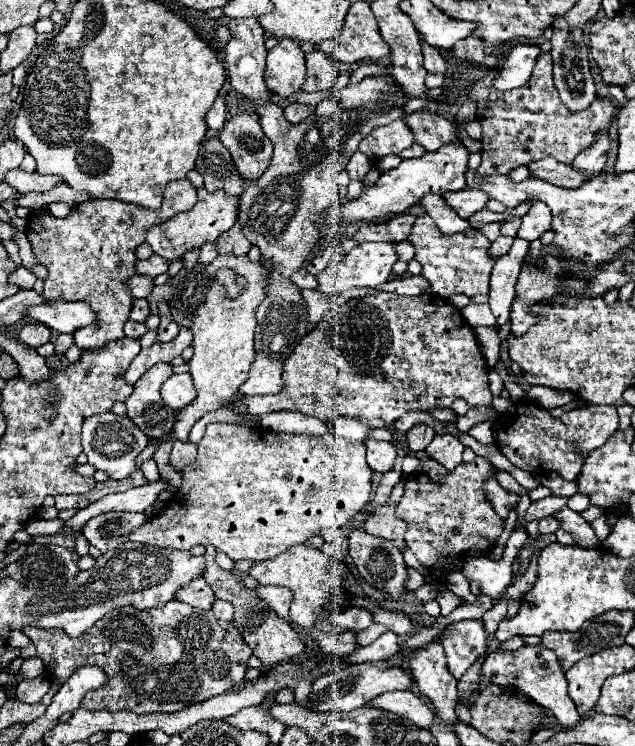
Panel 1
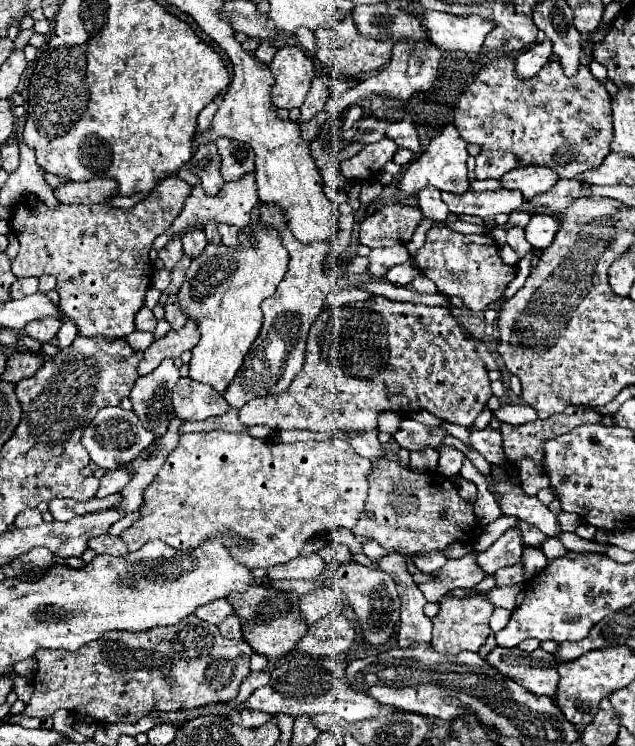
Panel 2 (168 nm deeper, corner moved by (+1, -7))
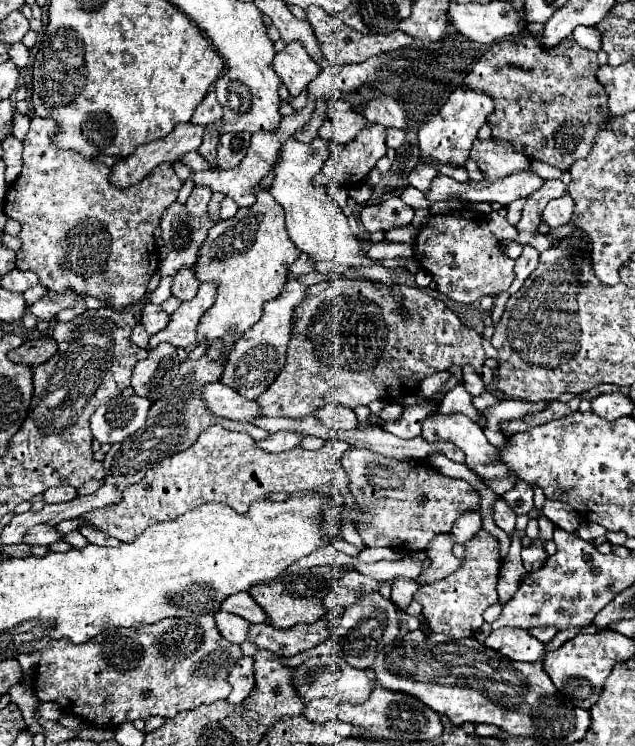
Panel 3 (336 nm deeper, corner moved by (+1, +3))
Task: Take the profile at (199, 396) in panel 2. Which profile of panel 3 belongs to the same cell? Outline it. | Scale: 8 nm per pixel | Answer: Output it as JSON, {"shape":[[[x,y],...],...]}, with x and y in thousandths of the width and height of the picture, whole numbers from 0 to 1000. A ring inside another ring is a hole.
{"shape":[[[346,511],[321,516],[318,538],[337,556],[372,562],[372,564],[391,564],[406,556],[406,543],[400,543],[400,538],[384,535],[365,519]]]}

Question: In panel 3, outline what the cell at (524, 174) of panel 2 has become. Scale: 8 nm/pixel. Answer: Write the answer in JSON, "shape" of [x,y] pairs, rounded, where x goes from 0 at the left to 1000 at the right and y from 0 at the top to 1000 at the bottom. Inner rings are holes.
{"shape":[[[765,186],[765,189],[746,189],[740,213],[753,218],[753,224],[762,232],[762,240],[781,243],[791,240],[809,229],[838,229],[838,213],[825,205],[816,205],[803,200],[803,194]]]}

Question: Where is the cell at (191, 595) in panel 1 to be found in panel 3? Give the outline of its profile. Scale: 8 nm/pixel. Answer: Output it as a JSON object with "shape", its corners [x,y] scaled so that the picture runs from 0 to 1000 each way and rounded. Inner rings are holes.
{"shape":[[[369,795],[362,800],[356,800],[346,814],[346,819],[359,819],[359,822],[369,822],[369,824],[378,824],[384,827],[387,832],[394,835],[416,835],[419,832],[419,824],[413,822],[413,816],[406,816],[403,806],[391,798],[391,795]]]}

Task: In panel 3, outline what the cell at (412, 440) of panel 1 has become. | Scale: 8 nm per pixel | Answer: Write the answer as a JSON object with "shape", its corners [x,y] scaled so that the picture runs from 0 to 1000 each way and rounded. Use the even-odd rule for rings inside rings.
{"shape":[[[611,540],[611,543],[602,548],[598,562],[602,562],[602,564],[624,564],[624,562],[633,559],[633,551],[636,551],[633,543],[627,543],[627,540]]]}

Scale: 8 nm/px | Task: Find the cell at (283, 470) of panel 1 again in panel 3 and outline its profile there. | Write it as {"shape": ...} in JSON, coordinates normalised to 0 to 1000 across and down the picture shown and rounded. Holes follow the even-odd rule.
{"shape":[[[334,570],[318,578],[302,599],[246,621],[224,645],[205,650],[189,677],[173,682],[150,682],[131,690],[131,704],[154,706],[176,720],[202,728],[211,725],[230,706],[274,698],[321,674],[356,674],[372,688],[387,688],[400,672],[419,672],[425,661],[498,658],[501,653],[529,653],[545,661],[551,642],[539,629],[539,610],[554,597],[535,588],[510,591],[501,605],[463,599],[444,607],[422,607],[406,602],[391,580],[359,578],[350,570]]]}

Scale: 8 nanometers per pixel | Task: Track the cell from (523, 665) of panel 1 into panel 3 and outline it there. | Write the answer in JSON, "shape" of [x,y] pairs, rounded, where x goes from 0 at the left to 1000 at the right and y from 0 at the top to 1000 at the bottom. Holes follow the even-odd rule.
{"shape":[[[784,843],[775,846],[772,854],[762,859],[765,867],[791,875],[806,886],[847,886],[860,881],[860,865],[841,857],[825,843]]]}

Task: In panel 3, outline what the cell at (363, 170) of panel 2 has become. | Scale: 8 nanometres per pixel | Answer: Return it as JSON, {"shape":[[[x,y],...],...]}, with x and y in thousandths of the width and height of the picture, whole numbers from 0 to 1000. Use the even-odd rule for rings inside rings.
{"shape":[[[583,168],[545,192],[535,205],[520,208],[510,216],[501,243],[507,243],[507,248],[529,245],[539,251],[557,251],[570,245],[583,227],[589,227],[592,216],[608,208],[608,200],[608,170]]]}

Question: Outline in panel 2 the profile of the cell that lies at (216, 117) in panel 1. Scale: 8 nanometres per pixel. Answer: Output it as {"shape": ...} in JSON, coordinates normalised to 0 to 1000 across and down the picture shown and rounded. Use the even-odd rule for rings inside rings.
{"shape":[[[331,138],[331,141],[324,141],[324,143],[315,149],[315,154],[312,154],[312,176],[324,176],[324,173],[331,173],[340,146],[343,146],[340,138]]]}

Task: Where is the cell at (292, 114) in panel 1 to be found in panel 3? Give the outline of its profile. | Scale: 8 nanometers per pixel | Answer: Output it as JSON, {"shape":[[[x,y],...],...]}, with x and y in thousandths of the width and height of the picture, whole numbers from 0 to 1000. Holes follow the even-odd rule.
{"shape":[[[532,133],[517,141],[513,160],[501,173],[501,184],[517,186],[523,192],[548,192],[576,168],[576,160],[564,157],[564,151],[557,151],[542,133]]]}

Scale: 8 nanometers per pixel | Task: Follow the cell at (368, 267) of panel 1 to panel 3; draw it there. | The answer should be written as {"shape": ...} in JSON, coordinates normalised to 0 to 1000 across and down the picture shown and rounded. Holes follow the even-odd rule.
{"shape":[[[649,302],[643,304],[633,304],[633,307],[617,307],[614,312],[605,315],[605,323],[614,323],[614,326],[649,326],[652,318],[655,318],[655,307]]]}

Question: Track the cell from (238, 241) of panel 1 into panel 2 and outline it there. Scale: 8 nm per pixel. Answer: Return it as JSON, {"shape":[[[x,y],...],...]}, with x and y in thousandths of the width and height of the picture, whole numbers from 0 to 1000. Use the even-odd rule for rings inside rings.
{"shape":[[[350,299],[350,302],[343,302],[343,310],[346,310],[346,318],[350,318],[353,328],[359,328],[359,331],[372,331],[375,328],[375,312],[378,312],[375,304]]]}

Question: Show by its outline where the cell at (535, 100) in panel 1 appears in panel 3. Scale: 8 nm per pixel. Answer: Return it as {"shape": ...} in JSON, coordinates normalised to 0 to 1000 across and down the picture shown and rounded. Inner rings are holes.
{"shape":[[[838,47],[813,50],[809,55],[778,58],[746,87],[746,92],[731,103],[731,111],[743,119],[769,122],[778,133],[778,149],[769,157],[775,173],[775,186],[803,192],[816,205],[828,205],[838,213],[876,221],[882,227],[898,227],[904,216],[926,210],[935,186],[942,184],[948,168],[957,165],[957,130],[939,106],[942,79],[935,68],[917,66],[904,55],[885,55],[872,66],[854,66],[850,55]]]}

